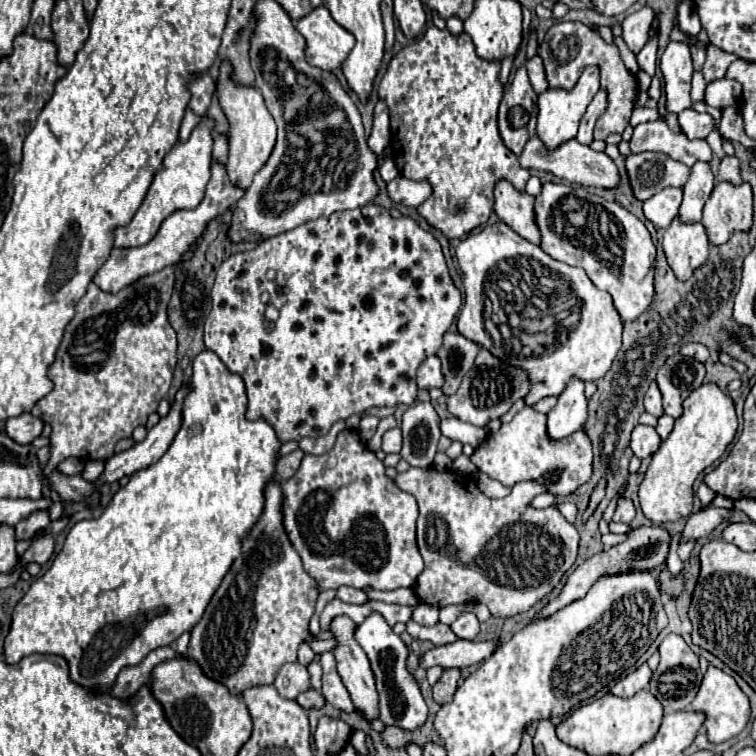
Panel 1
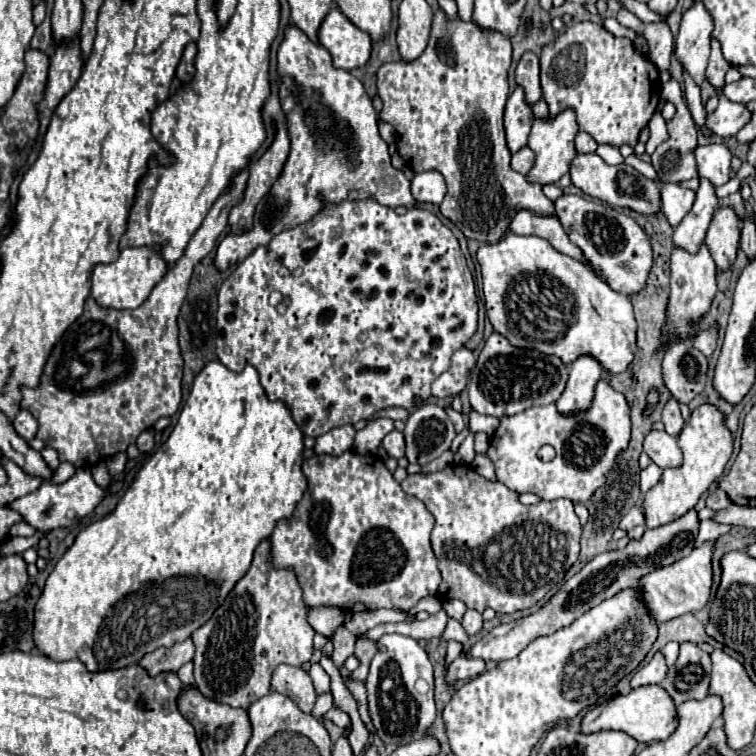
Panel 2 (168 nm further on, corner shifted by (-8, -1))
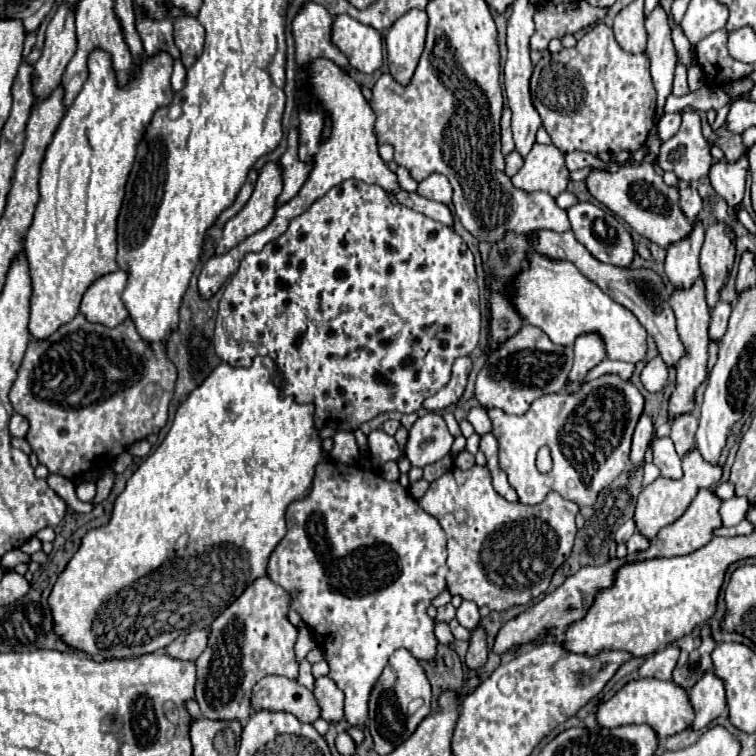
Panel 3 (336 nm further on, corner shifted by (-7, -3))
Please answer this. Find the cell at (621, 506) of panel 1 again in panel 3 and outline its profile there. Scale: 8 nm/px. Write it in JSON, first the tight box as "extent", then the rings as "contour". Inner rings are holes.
{"extent":[616,518,636,544],"contour":[[[630,518],[628,522],[624,522],[618,530],[616,530],[616,542],[620,544],[620,542],[626,542],[632,534],[634,534],[634,530],[636,530],[636,524],[634,524],[634,520]]]}

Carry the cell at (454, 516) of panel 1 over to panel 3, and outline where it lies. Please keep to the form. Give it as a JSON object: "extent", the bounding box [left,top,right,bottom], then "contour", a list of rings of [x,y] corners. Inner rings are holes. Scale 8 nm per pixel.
{"extent":[418,466,578,612],"contour":[[[472,466],[470,470],[450,468],[444,476],[434,480],[426,494],[418,500],[418,506],[424,508],[428,514],[438,518],[442,530],[448,538],[448,576],[446,586],[452,596],[462,596],[462,600],[472,600],[478,608],[488,606],[490,610],[502,612],[512,606],[524,606],[530,600],[542,596],[552,580],[552,574],[564,564],[568,554],[572,552],[572,544],[576,538],[576,524],[574,518],[578,514],[578,506],[570,500],[564,500],[560,494],[550,492],[542,504],[524,506],[506,502],[498,492],[492,488],[488,468]],[[458,510],[464,510],[460,518],[456,516]]]}

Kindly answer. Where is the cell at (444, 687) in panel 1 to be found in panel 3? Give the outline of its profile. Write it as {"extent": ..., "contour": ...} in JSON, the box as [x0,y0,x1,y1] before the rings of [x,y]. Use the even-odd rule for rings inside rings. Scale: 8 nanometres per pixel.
{"extent":[464,628,488,672],"contour":[[[476,628],[476,630],[472,632],[470,648],[468,648],[468,652],[466,652],[466,660],[464,660],[464,664],[466,664],[468,670],[476,672],[476,670],[480,670],[480,668],[486,664],[486,660],[488,660],[486,634],[484,634],[482,628]]]}

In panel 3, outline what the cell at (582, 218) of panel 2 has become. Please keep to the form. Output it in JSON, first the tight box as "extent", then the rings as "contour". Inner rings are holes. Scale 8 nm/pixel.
{"extent":[568,202,636,268],"contour":[[[578,202],[574,206],[570,206],[568,210],[568,218],[572,224],[572,230],[576,234],[576,240],[600,262],[604,264],[612,264],[612,266],[624,266],[628,268],[636,256],[634,250],[634,242],[630,232],[624,228],[624,224],[610,212],[610,210],[602,210],[590,202]]]}

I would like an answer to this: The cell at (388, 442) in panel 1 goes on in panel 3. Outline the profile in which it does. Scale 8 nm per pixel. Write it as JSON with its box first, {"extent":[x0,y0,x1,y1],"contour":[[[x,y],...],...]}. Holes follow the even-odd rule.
{"extent":[368,430,402,466],"contour":[[[374,430],[368,434],[368,446],[370,446],[370,460],[376,466],[386,464],[388,460],[400,460],[402,450],[396,444],[394,436],[388,436],[382,430]]]}

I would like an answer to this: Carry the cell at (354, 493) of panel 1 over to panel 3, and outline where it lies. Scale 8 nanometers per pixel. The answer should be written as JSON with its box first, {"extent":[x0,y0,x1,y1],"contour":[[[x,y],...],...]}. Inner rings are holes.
{"extent":[268,460,446,726],"contour":[[[322,460],[316,466],[316,476],[312,482],[312,492],[302,498],[296,500],[288,506],[286,510],[286,526],[288,532],[282,538],[282,542],[276,546],[276,550],[272,552],[270,560],[268,560],[268,576],[272,578],[272,582],[280,584],[284,590],[288,590],[292,594],[292,610],[300,612],[300,616],[304,618],[304,622],[312,628],[314,638],[320,646],[320,650],[324,652],[324,658],[330,664],[330,678],[336,682],[336,686],[344,692],[346,700],[344,700],[344,718],[350,726],[362,726],[368,720],[368,696],[370,690],[374,686],[374,682],[378,680],[382,668],[386,666],[390,654],[396,648],[406,648],[410,650],[418,660],[428,660],[432,662],[434,654],[436,654],[436,636],[434,636],[434,620],[428,618],[426,608],[430,606],[430,600],[436,598],[444,588],[446,588],[446,536],[444,530],[440,528],[438,520],[424,512],[416,500],[412,500],[406,492],[406,488],[402,488],[398,482],[388,482],[378,470],[366,470],[362,466],[350,466],[350,464],[342,464],[336,460]]]}

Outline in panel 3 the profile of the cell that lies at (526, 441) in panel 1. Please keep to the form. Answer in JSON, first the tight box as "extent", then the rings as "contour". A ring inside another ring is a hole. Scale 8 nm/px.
{"extent":[488,374,644,506],"contour":[[[606,374],[586,382],[576,394],[560,392],[560,394],[548,394],[538,398],[528,408],[528,414],[512,416],[512,414],[504,414],[502,410],[488,410],[488,416],[492,420],[492,434],[500,444],[500,454],[498,454],[500,468],[506,472],[508,482],[516,488],[520,496],[520,504],[540,504],[552,490],[556,490],[562,498],[572,500],[578,506],[592,506],[596,502],[598,492],[624,472],[630,456],[632,434],[642,410],[644,410],[644,398],[636,390],[636,386],[614,374]],[[540,446],[548,446],[552,450],[554,468],[548,474],[540,474],[534,464]]]}

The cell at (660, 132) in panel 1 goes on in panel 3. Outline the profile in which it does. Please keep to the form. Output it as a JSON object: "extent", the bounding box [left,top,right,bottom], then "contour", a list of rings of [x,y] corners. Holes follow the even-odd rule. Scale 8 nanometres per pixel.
{"extent":[708,162,746,218],"contour":[[[714,162],[712,170],[708,172],[708,178],[712,182],[712,188],[720,198],[724,198],[730,206],[730,216],[734,218],[732,206],[736,206],[744,196],[744,184],[746,184],[746,168],[740,164],[730,162]]]}

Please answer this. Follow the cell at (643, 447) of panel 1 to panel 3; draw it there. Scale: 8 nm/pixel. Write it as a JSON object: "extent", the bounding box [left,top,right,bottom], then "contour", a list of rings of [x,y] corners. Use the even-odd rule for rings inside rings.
{"extent":[652,438,682,478],"contour":[[[654,438],[652,440],[652,454],[654,454],[654,464],[660,468],[662,476],[682,478],[680,456],[676,454],[670,438]]]}

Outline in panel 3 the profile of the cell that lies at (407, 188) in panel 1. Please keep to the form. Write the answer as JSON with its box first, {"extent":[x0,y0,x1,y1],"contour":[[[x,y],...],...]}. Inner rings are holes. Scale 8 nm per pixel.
{"extent":[416,174,452,206],"contour":[[[430,174],[426,180],[422,180],[418,184],[418,190],[416,192],[420,196],[424,196],[424,198],[430,198],[430,200],[436,200],[436,202],[442,202],[442,204],[448,204],[448,206],[452,202],[450,182],[442,174]]]}

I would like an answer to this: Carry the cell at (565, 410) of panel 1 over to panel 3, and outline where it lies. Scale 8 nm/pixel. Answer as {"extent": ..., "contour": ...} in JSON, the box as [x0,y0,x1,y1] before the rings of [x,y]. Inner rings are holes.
{"extent":[566,334,606,394],"contour":[[[582,334],[580,338],[576,338],[576,342],[574,342],[574,366],[572,366],[570,376],[568,376],[566,392],[574,394],[576,390],[580,390],[580,386],[584,386],[586,374],[596,364],[600,364],[604,358],[606,358],[606,350],[604,350],[604,342],[598,334]]]}

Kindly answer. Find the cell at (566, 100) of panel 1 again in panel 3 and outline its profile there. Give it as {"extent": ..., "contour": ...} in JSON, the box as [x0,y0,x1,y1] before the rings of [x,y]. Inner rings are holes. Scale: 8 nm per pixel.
{"extent":[512,142,568,196],"contour":[[[534,142],[532,150],[520,172],[512,176],[512,184],[526,192],[546,192],[558,196],[568,186],[568,168],[564,162],[564,152],[556,150],[554,144]]]}

